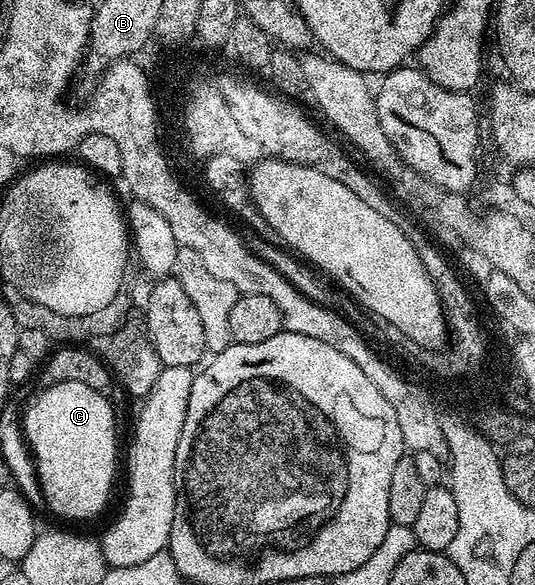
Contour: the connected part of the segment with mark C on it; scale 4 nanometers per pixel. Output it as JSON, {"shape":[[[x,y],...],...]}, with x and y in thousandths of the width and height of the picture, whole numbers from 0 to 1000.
{"shape":[[[123,651],[99,662],[82,662],[77,670],[77,675],[43,704],[41,725],[43,745],[64,779],[67,810],[73,814],[75,832],[82,841],[88,872],[97,872],[101,879],[114,880],[120,887],[172,887],[200,863],[202,851],[209,846],[209,817],[217,812],[217,709],[202,691],[204,677],[168,665],[168,658],[146,658],[146,651]]]}

